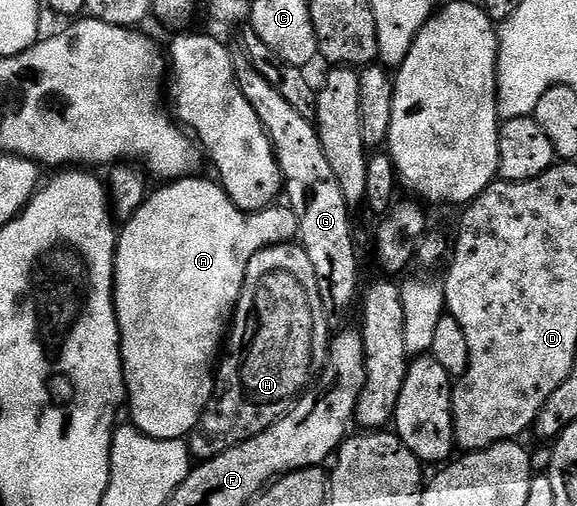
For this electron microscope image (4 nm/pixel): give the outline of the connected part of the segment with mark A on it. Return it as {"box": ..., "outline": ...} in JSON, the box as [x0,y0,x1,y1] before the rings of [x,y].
{"box":[114,178,298,440],"outline":[[[198,178],[176,179],[159,186],[162,188],[155,195],[153,192],[147,197],[144,205],[136,213],[136,217],[132,217],[121,228],[118,236],[118,250],[114,252],[114,312],[118,318],[118,332],[122,338],[122,372],[126,378],[128,411],[130,407],[130,415],[134,418],[131,419],[133,426],[154,439],[185,440],[194,430],[214,395],[216,364],[219,362],[220,352],[223,350],[224,340],[227,338],[238,299],[242,295],[244,277],[252,257],[256,257],[256,253],[263,251],[265,247],[274,247],[277,243],[289,243],[298,239],[298,218],[290,206],[271,205],[253,213],[242,211],[213,178],[210,178],[211,180]]]}

